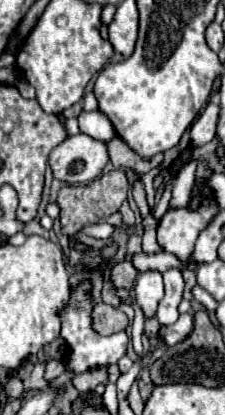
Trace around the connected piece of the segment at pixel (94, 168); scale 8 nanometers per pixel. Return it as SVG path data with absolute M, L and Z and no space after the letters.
M85 133L69 135L49 153L53 177L65 183L87 183L101 175L109 163L107 143Z

